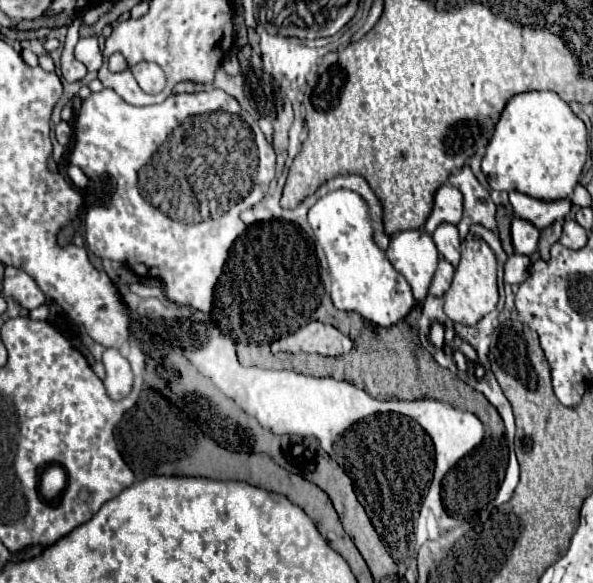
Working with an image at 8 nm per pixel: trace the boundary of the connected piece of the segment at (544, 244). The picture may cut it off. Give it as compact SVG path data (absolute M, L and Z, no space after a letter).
M555 221L553 225L549 225L547 229L541 231L541 237L539 237L539 255L541 255L541 259L549 257L549 249L555 241L559 241L559 237L561 237L561 221Z

